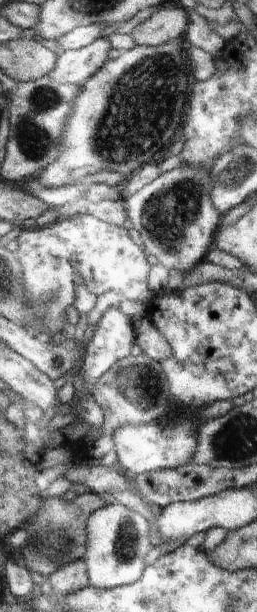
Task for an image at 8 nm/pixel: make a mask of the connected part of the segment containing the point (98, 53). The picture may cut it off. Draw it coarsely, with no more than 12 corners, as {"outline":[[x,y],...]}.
{"outline":[[108,38],[62,51],[49,75],[84,83],[104,66]]}

